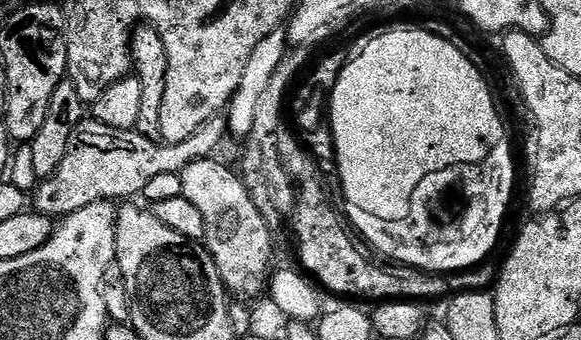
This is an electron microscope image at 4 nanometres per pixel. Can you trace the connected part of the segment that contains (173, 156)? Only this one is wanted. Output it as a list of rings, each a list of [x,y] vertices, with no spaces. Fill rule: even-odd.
[[[224,114],[211,117],[187,141],[178,143],[166,143],[164,141],[154,141],[140,135],[136,129],[111,129],[111,125],[103,125],[98,119],[89,117],[85,122],[78,125],[75,133],[71,133],[71,141],[67,145],[67,154],[63,156],[63,165],[55,171],[50,179],[42,179],[38,182],[31,195],[32,210],[38,211],[40,215],[50,217],[64,217],[75,213],[79,209],[87,209],[87,205],[96,203],[107,203],[118,201],[129,201],[132,195],[140,196],[147,189],[147,184],[155,177],[160,177],[163,173],[175,173],[180,175],[183,169],[187,169],[192,163],[198,163],[200,159],[210,158],[213,151],[221,142],[227,138],[229,121]]]

